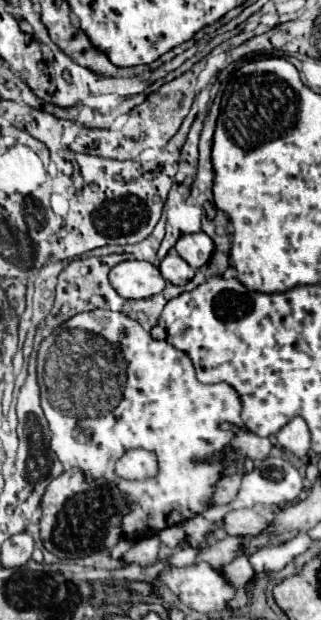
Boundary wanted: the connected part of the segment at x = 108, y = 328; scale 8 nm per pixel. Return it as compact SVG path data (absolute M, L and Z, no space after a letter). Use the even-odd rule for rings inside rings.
M92 310L76 314L66 322L66 328L58 328L54 334L44 338L38 352L38 382L42 390L40 396L44 398L44 414L52 430L50 448L56 452L58 460L62 464L82 468L90 480L112 480L120 490L128 494L132 512L122 520L126 536L132 536L132 540L146 538L168 526L188 520L210 506L214 484L220 480L222 464L206 464L204 458L220 452L232 440L232 432L228 432L228 428L220 428L222 424L242 426L240 398L230 384L200 384L194 376L194 366L184 352L176 350L166 340L154 340L150 332L146 332L136 320L112 310ZM132 448L144 448L156 454L156 476L146 480L124 480L114 472L114 464Z

